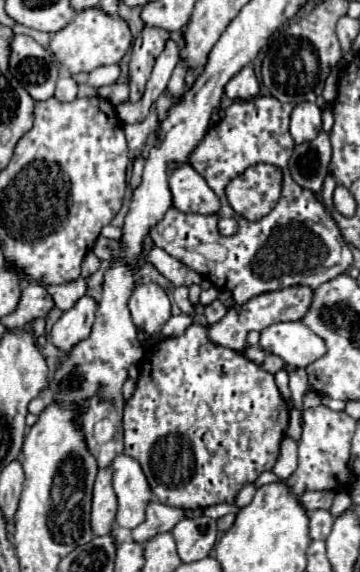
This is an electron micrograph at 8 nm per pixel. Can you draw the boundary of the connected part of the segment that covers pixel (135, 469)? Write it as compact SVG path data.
M127 455L115 457L111 469L113 489L119 501L117 525L135 529L145 521L145 507L153 501L151 487L141 471L141 465Z

